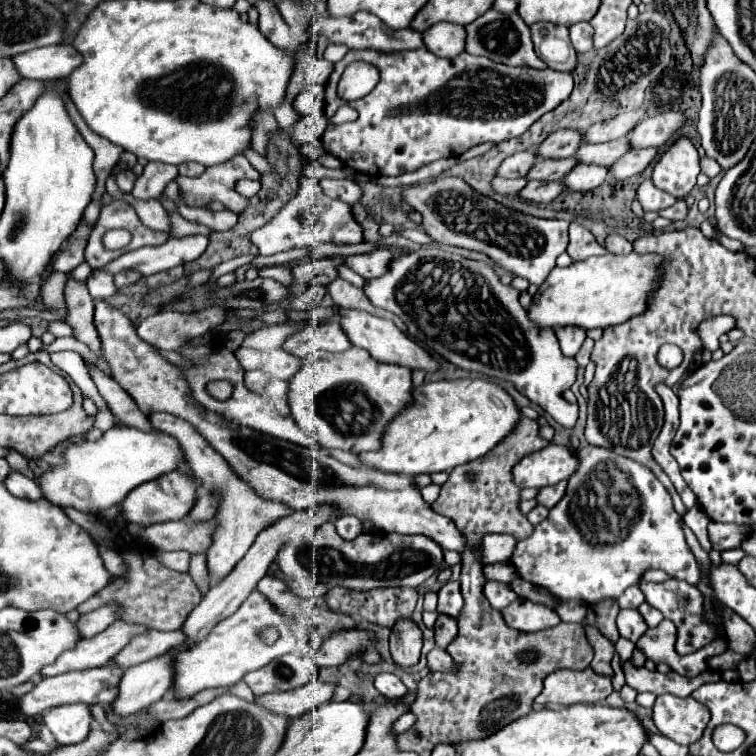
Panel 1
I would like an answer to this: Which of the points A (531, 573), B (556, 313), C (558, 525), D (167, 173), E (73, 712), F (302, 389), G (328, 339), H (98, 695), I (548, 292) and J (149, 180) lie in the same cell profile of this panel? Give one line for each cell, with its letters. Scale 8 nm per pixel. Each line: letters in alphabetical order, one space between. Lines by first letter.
A C
B I
D J
E
F
G
H

